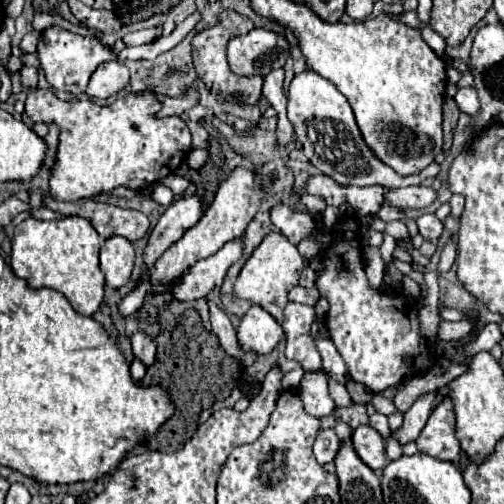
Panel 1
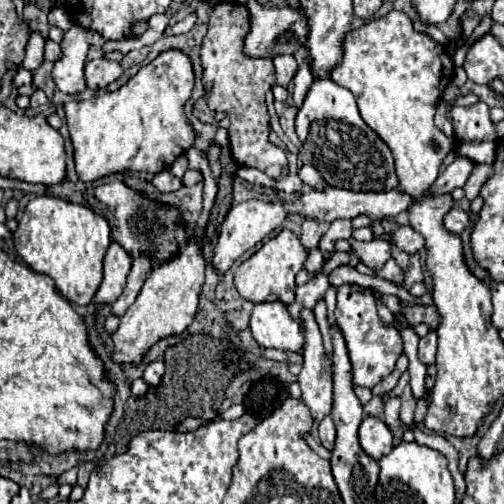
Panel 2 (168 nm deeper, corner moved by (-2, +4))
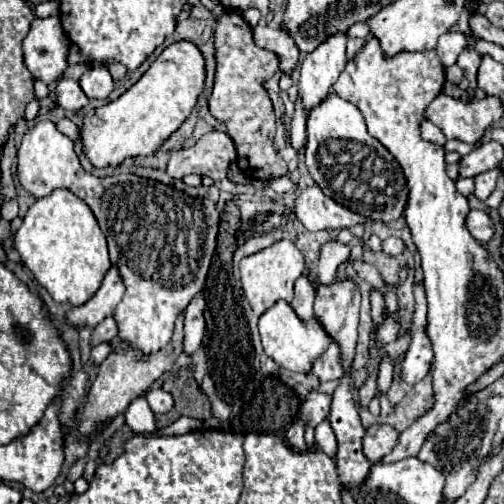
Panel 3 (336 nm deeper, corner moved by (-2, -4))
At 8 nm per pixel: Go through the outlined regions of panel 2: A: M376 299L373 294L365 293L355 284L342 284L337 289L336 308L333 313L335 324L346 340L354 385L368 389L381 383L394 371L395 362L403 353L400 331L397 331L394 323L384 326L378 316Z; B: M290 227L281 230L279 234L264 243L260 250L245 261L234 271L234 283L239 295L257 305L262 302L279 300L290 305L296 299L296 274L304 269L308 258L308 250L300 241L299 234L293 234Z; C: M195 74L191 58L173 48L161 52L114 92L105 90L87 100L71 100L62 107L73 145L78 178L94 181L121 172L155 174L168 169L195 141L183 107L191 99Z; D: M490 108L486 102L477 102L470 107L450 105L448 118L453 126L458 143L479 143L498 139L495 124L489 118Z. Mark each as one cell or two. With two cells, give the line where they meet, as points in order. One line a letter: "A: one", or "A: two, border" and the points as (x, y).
A: one
B: one
C: one
D: one

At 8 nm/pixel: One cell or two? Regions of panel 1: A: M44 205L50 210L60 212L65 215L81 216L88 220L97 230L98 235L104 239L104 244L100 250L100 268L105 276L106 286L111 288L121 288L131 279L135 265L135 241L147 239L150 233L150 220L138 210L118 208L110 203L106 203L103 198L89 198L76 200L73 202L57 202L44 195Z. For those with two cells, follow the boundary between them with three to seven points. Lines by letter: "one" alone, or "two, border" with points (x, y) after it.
A: two, border (104, 239), (110, 235), (122, 235), (134, 242)

